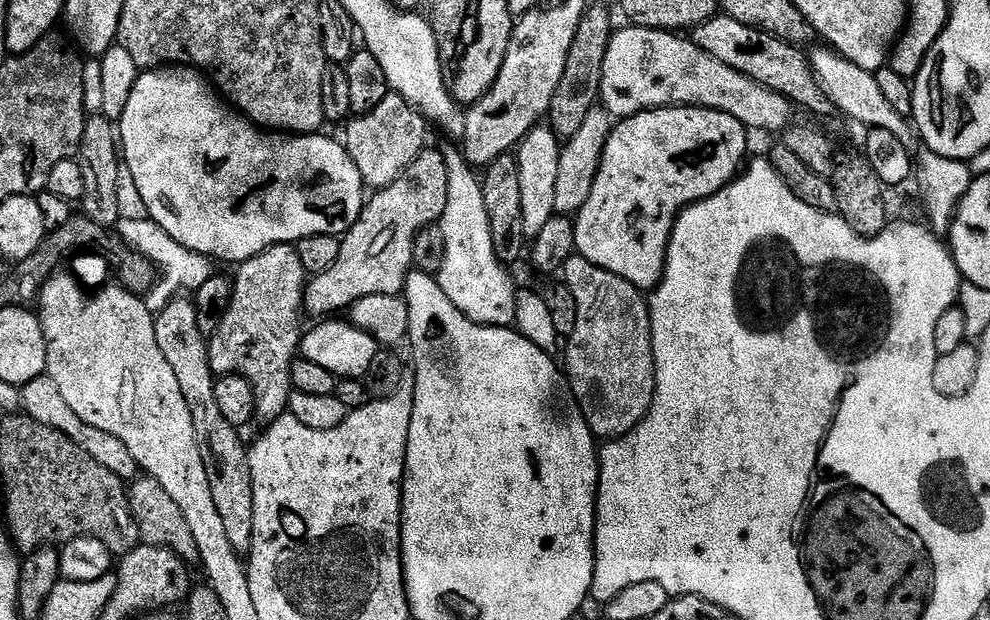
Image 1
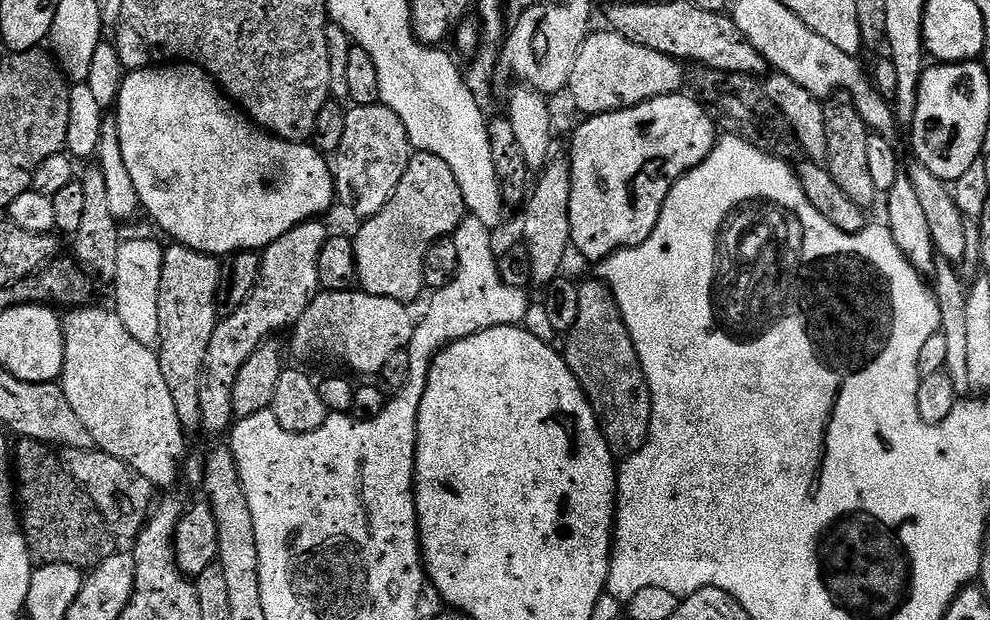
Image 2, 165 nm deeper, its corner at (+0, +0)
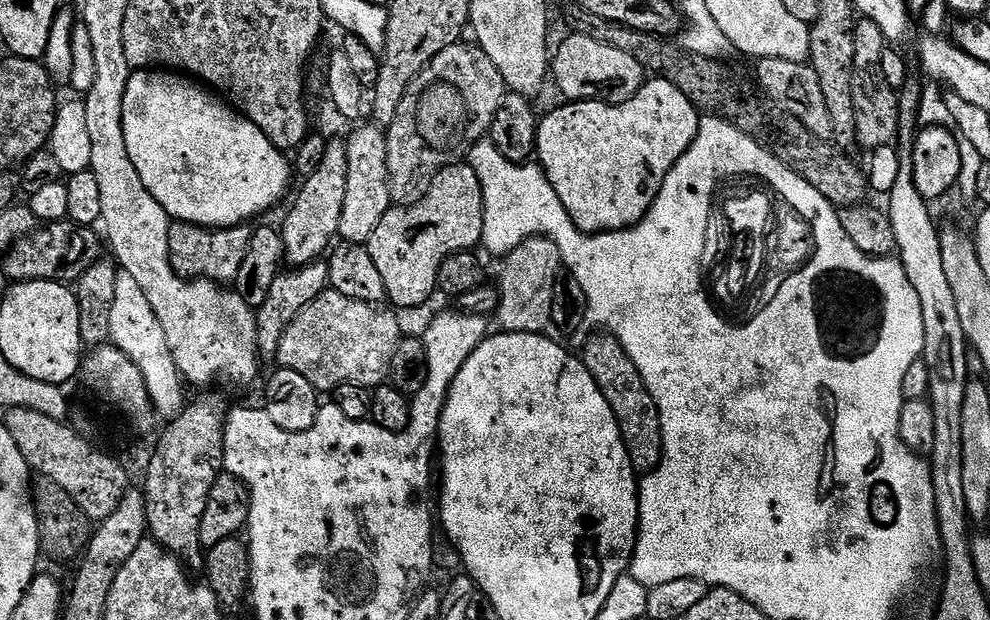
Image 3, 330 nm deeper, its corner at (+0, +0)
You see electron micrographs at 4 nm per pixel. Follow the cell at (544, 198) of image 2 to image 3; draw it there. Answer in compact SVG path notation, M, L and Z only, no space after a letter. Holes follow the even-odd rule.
M531 236L524 240L513 252L503 257L500 268L500 305L494 313L500 319L499 327L505 332L530 334L543 333L552 322L552 303L554 286L562 275L562 261L558 246L546 236Z

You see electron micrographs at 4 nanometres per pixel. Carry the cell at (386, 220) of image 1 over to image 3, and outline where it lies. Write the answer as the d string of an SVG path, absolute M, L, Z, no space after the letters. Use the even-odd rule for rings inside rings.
M467 162L446 166L432 177L418 203L389 208L366 245L370 258L374 258L374 266L378 266L378 274L382 274L382 286L386 286L388 300L400 308L422 307L432 295L437 295L438 272L443 260L456 252L473 251L482 241L483 229L482 182L478 182L478 174L474 174L472 165Z

